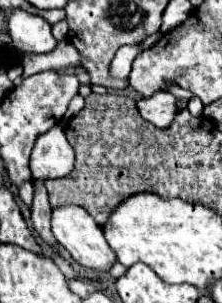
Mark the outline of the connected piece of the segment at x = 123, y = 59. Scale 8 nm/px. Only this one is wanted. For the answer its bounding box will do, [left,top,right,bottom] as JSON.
[113,45,143,79]

